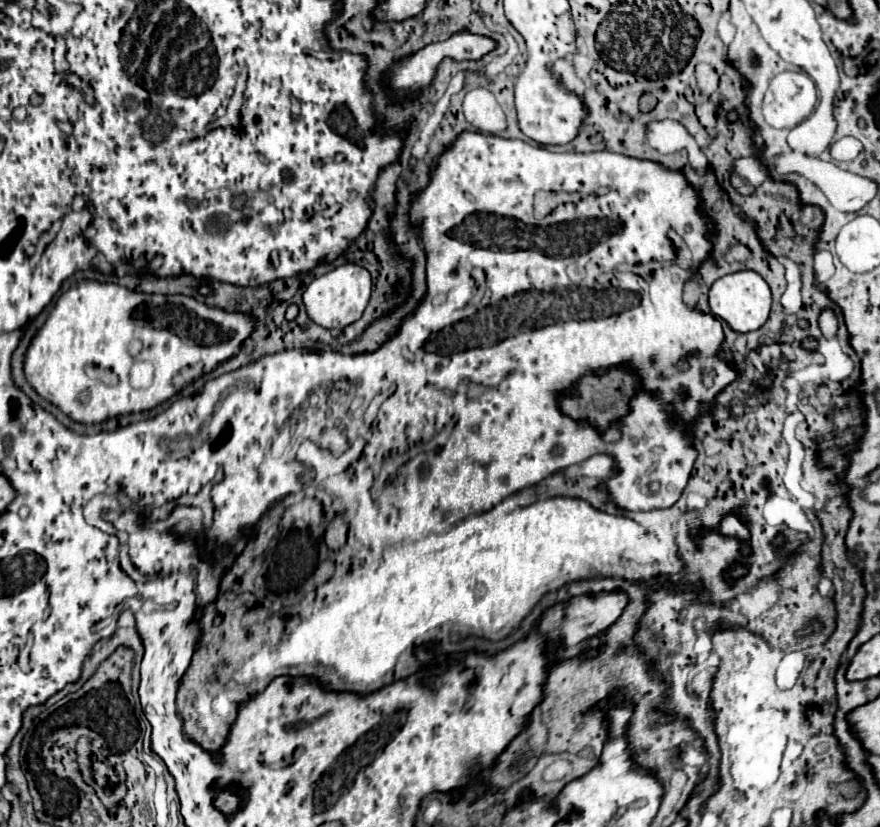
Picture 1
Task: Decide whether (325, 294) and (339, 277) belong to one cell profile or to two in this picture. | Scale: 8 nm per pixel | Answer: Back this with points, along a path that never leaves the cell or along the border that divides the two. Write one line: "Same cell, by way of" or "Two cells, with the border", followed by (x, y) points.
Same cell, by way of (326, 290)

